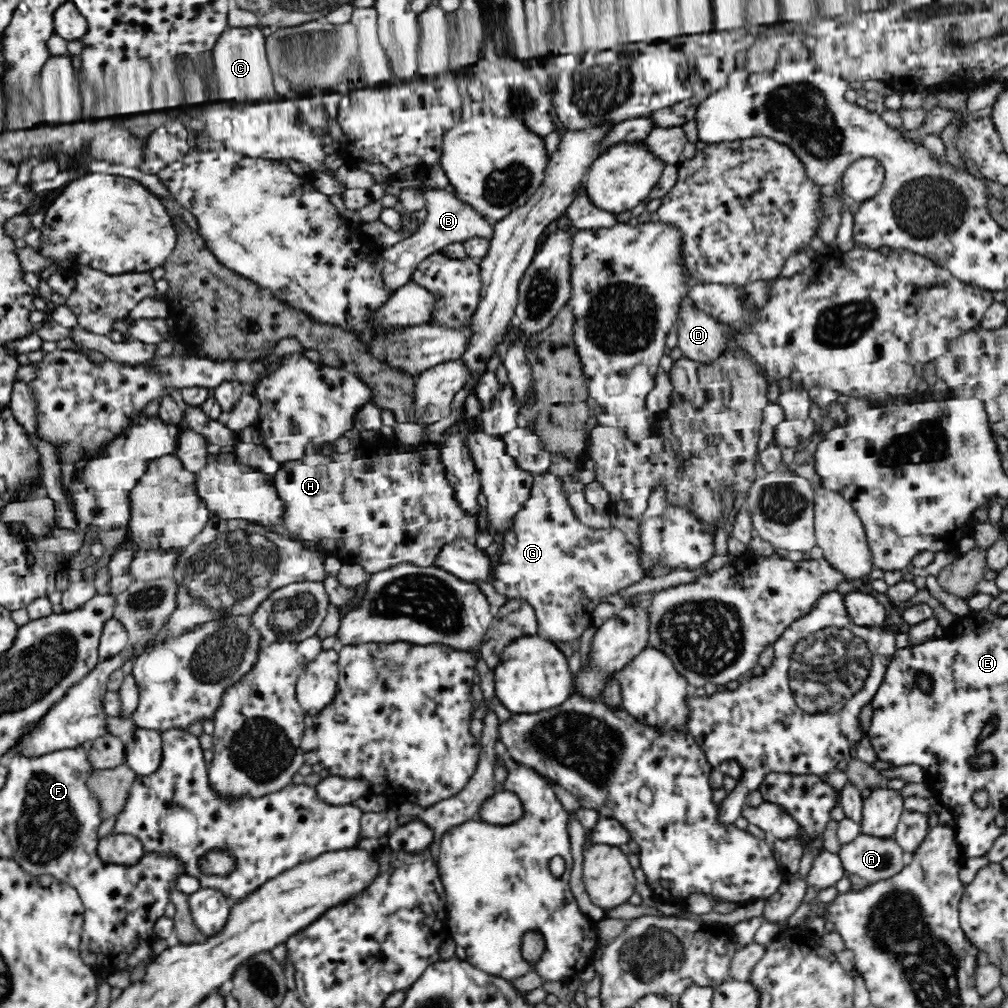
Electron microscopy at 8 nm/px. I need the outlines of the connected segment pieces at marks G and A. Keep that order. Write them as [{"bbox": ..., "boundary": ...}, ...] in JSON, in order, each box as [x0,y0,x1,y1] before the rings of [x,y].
[{"bbox":[487,472,646,648],"boundary":[[[550,472],[535,476],[530,498],[522,510],[514,514],[512,526],[508,526],[508,532],[500,532],[496,536],[502,547],[493,558],[493,574],[487,582],[494,587],[496,593],[507,599],[524,598],[530,603],[538,622],[536,635],[560,648],[562,644],[579,640],[582,633],[593,626],[593,611],[604,597],[620,595],[622,590],[646,578],[640,552],[626,539],[624,533],[613,526],[602,529],[582,524],[569,505],[562,479]]]},{"bbox":[839,833,908,886],"boundary":[[[860,833],[852,842],[841,846],[839,857],[845,871],[861,886],[892,878],[908,864],[894,836],[878,838]]]}]

